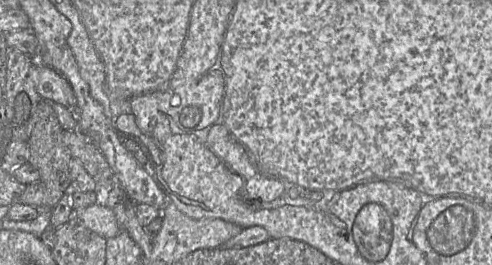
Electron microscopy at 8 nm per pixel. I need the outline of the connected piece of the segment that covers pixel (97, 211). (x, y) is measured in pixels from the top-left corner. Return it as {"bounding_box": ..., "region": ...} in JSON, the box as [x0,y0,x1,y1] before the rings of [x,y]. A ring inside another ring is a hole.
{"bounding_box":[73,203,122,239],"region":[[[99,203],[74,211],[73,217],[105,239],[115,238],[122,231],[113,210]]]}

